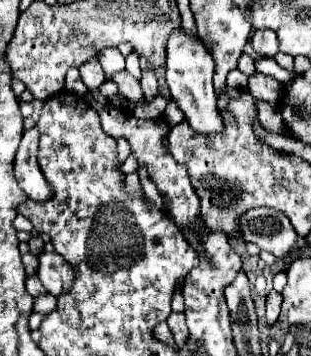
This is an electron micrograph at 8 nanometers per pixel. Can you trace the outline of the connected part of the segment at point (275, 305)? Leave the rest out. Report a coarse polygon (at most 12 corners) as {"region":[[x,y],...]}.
{"region":[[275,290],[267,296],[267,324],[275,324],[282,295]]}

